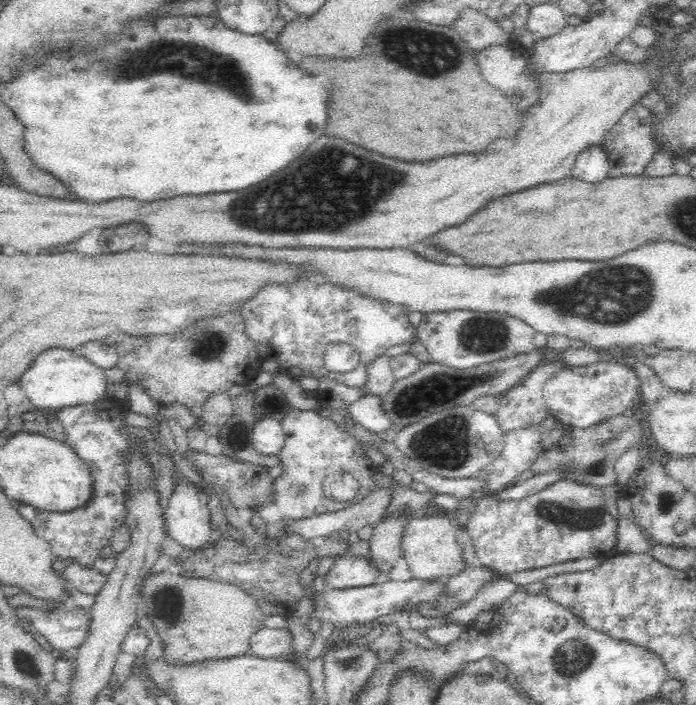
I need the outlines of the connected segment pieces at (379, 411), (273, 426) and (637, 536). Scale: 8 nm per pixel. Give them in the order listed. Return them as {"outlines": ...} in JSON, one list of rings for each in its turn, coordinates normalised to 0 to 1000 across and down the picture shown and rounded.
{"outlines":[[[[523,562],[500,579],[506,596],[517,601],[523,610],[532,610],[537,616],[552,616],[563,604],[563,599],[552,587],[549,567],[543,562]]],[[[388,590],[365,601],[365,635],[376,647],[399,647],[411,630],[411,613],[399,593]]],[[[888,735],[888,774],[891,786],[937,786],[937,769],[928,755],[917,746],[914,735]]]]}

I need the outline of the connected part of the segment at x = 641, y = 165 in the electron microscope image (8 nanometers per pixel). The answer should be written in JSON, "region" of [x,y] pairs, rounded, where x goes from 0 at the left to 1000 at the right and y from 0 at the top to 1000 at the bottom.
{"region":[[[920,145],[911,148],[894,167],[891,173],[874,187],[874,193],[865,199],[862,210],[871,216],[874,227],[879,235],[888,235],[894,247],[902,250],[914,250],[914,247],[925,247],[928,235],[934,233],[934,227],[940,224],[940,218],[945,216],[945,207],[940,204],[937,196],[937,184],[934,184],[934,173],[937,173],[937,159],[922,150]]]}

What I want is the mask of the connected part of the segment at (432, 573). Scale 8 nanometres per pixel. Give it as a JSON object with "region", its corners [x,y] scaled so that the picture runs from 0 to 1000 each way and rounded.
{"region":[[[612,729],[609,735],[592,735],[578,760],[578,791],[592,809],[592,820],[603,823],[632,823],[658,817],[670,809],[664,777],[655,769],[655,749],[649,746],[649,732],[638,729]]]}

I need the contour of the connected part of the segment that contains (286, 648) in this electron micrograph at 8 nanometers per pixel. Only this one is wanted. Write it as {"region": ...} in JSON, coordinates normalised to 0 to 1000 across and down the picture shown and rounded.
{"region":[[[376,891],[371,894],[362,908],[359,908],[359,925],[371,933],[385,933],[385,936],[414,936],[417,928],[414,925],[422,925],[422,916],[420,916],[420,896],[417,891]]]}

